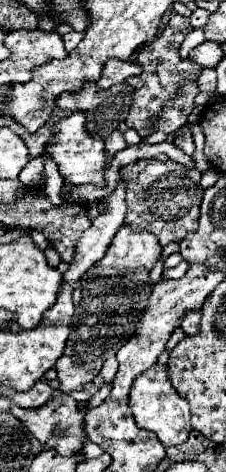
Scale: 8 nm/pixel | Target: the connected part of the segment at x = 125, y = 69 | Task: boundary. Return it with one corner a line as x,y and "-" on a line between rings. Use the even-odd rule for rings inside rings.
109,59
103,67
101,79
97,81
97,87
101,89
109,89
115,83
125,81
131,75
141,75
141,67
133,61
117,61
117,59

